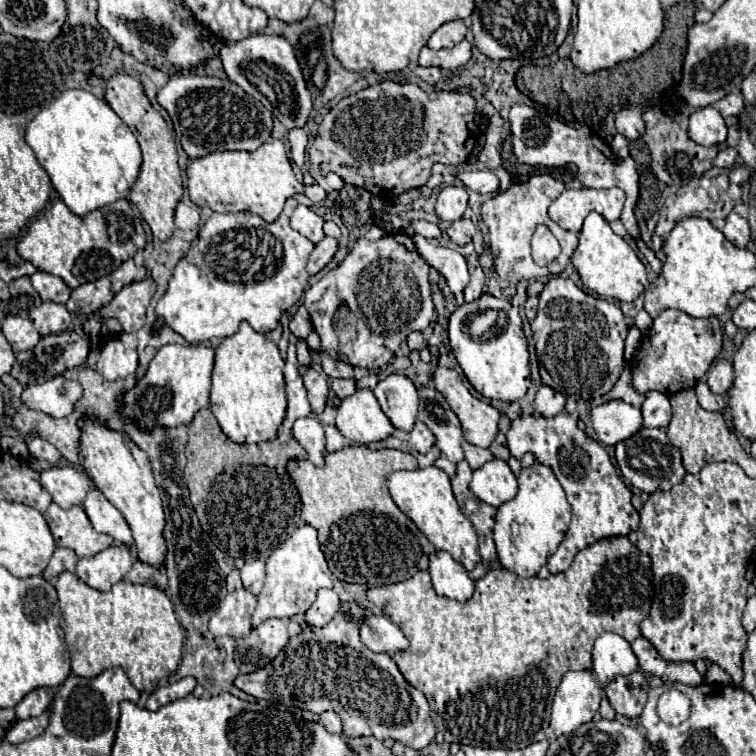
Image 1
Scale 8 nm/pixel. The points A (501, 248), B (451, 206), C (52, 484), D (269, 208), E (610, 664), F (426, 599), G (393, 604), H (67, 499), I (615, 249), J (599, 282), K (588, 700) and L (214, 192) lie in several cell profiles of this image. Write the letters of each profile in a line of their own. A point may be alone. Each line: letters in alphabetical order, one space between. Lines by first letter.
A
B
C H
D L
E
F G
I J
K

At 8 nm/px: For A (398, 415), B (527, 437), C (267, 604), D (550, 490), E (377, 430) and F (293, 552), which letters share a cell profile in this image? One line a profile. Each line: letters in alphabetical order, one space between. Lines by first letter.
A
B
C F
D
E

